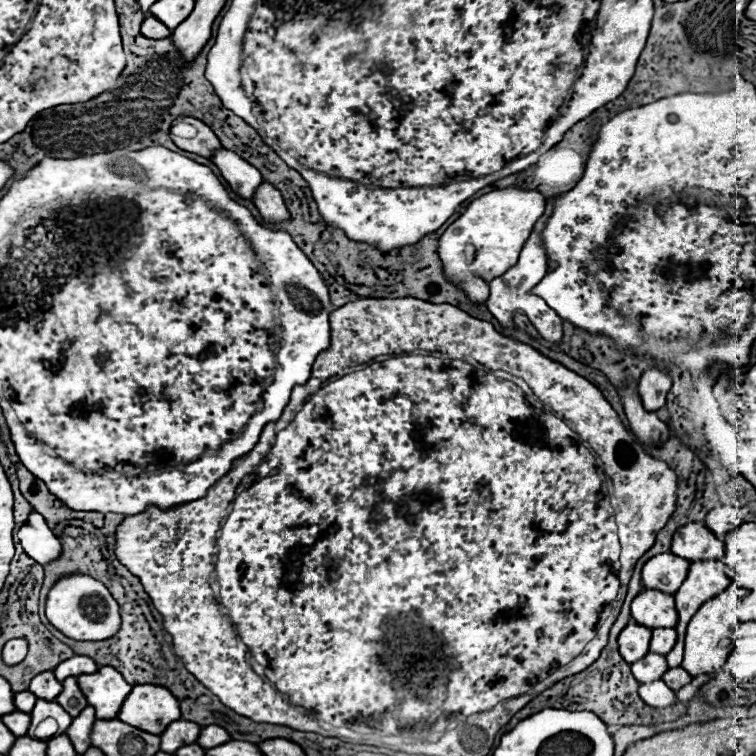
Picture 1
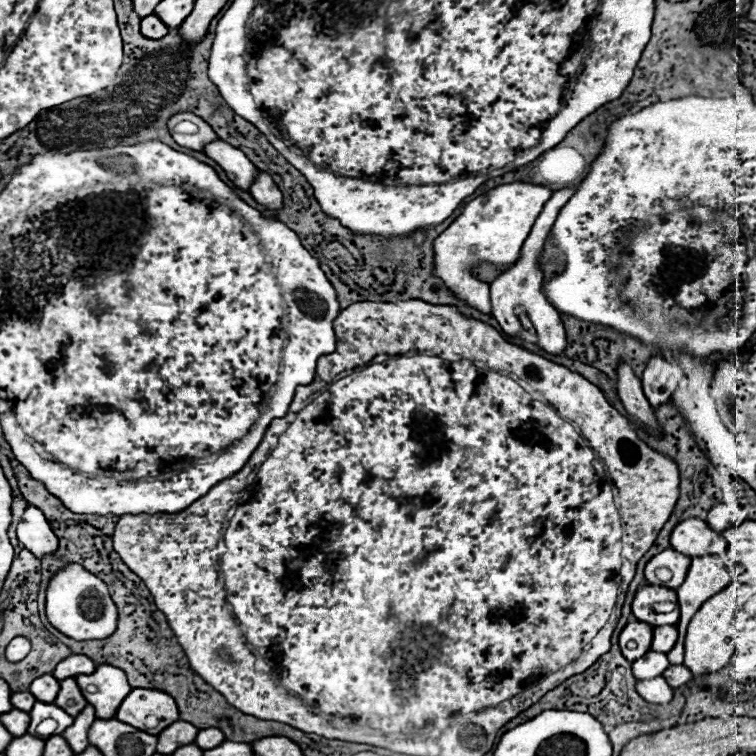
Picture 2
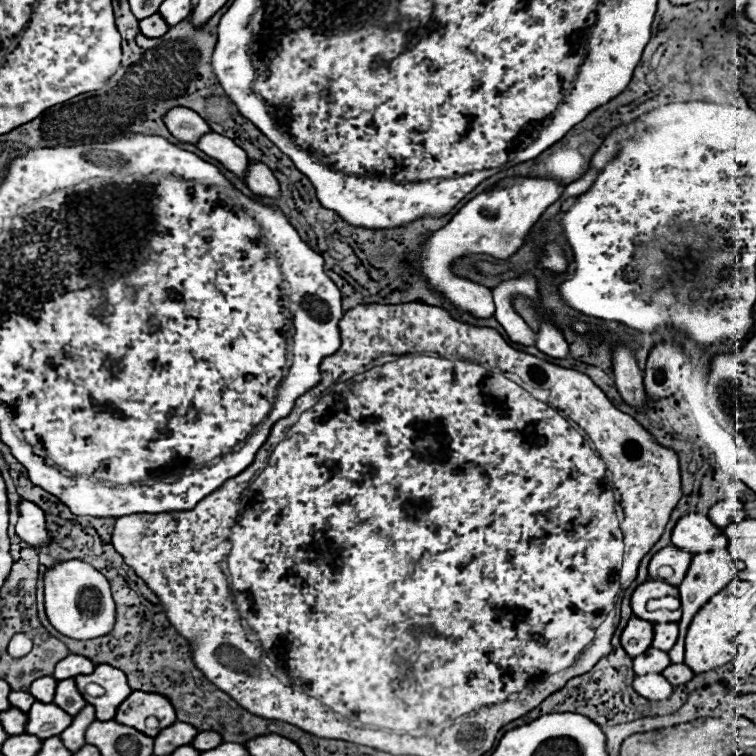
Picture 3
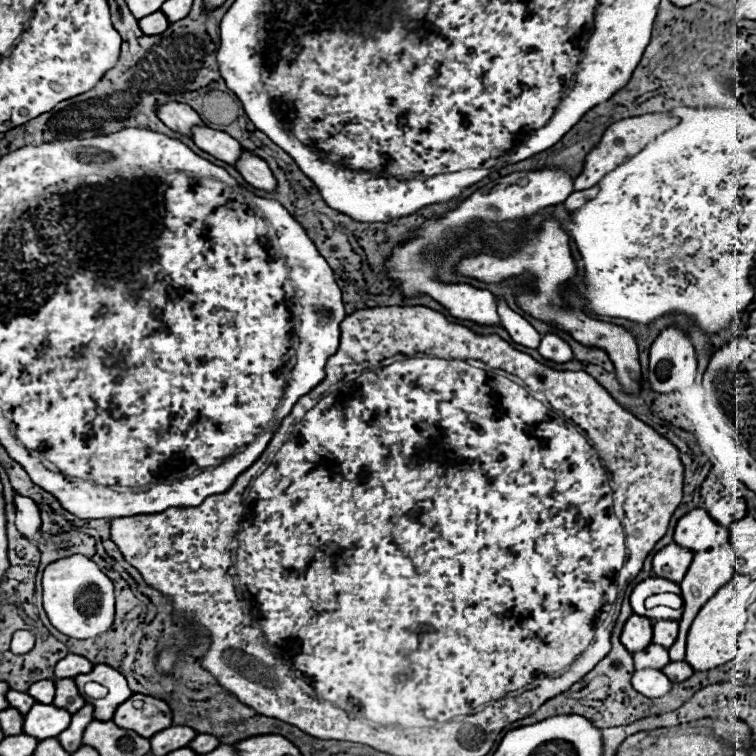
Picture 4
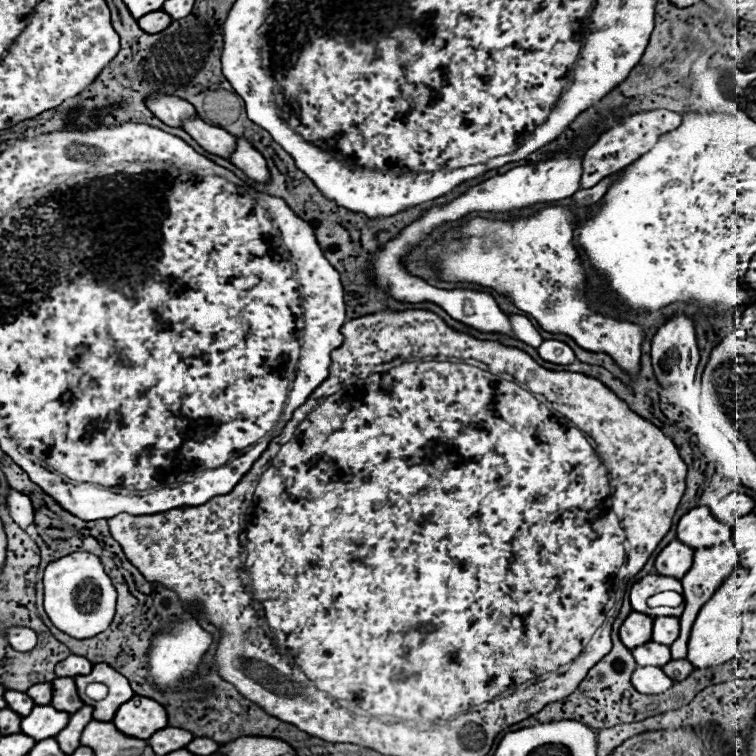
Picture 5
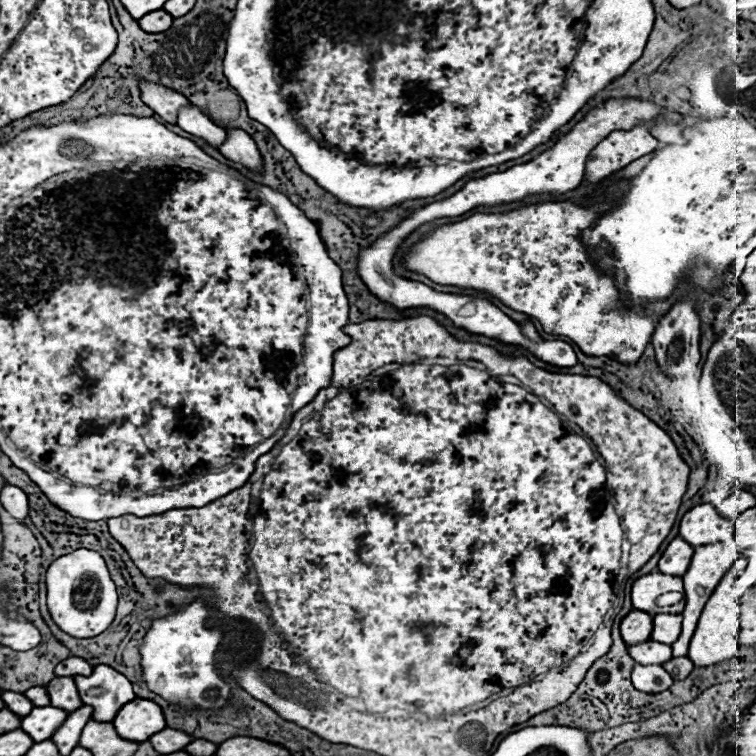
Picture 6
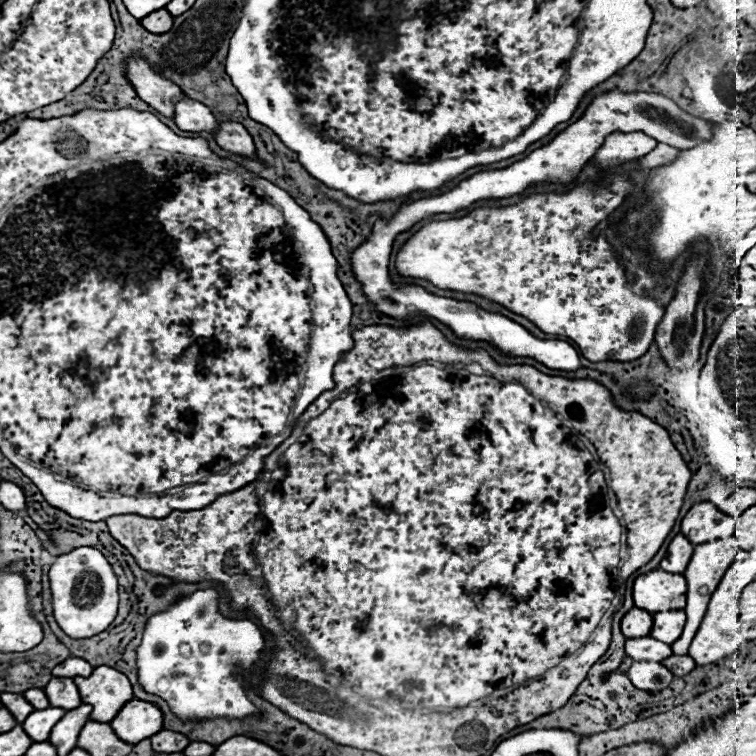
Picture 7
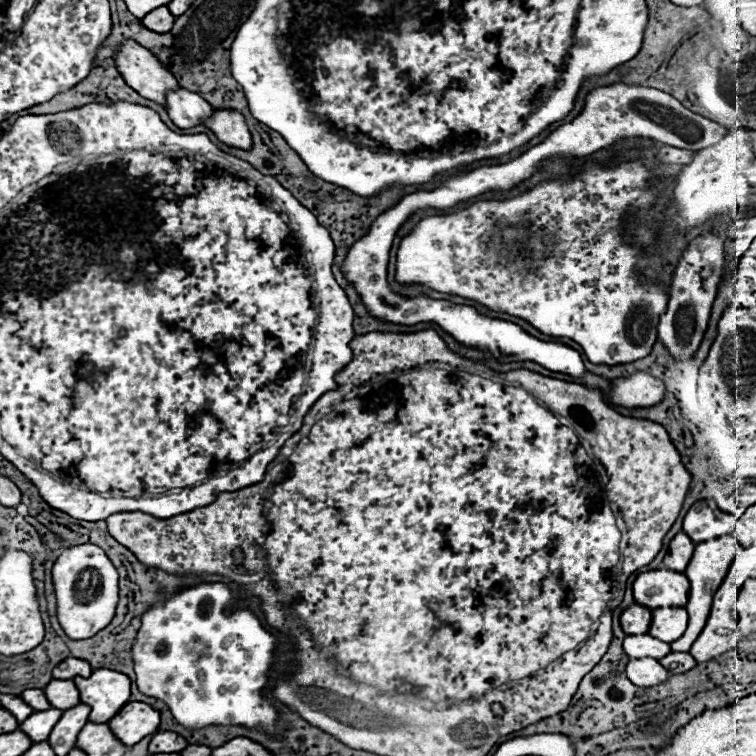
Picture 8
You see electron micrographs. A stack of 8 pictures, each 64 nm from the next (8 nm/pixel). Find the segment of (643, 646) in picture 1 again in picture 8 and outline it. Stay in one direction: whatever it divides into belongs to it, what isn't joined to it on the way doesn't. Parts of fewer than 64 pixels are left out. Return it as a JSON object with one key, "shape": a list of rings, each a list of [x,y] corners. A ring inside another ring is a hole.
{"shape":[[[632,604],[622,612],[620,624],[626,634],[646,634],[646,630],[650,628],[650,610],[644,606]]]}

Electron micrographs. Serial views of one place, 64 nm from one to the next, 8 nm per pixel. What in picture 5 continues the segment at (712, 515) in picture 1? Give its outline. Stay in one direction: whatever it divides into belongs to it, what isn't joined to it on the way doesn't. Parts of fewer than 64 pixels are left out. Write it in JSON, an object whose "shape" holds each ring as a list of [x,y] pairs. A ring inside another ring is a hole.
{"shape":[[[734,492],[728,498],[724,498],[718,506],[714,506],[712,508],[712,514],[720,522],[732,526],[738,518],[746,516],[750,510],[752,510],[752,500],[744,492]]]}

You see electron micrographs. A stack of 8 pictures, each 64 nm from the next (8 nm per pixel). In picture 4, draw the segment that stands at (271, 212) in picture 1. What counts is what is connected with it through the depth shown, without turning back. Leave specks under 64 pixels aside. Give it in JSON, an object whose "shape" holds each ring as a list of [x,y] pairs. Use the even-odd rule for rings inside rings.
{"shape":[[[246,150],[242,152],[242,156],[238,160],[238,172],[244,176],[244,180],[248,184],[252,184],[258,190],[264,190],[264,192],[276,190],[276,178],[272,176],[266,162],[262,162],[262,158],[252,156]]]}

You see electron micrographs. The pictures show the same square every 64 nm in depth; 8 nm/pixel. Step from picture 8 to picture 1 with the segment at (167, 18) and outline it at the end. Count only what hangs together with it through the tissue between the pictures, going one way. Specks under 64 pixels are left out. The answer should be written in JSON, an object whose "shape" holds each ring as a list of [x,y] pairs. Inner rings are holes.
{"shape":[[[148,16],[148,18],[144,20],[144,24],[142,24],[142,36],[146,36],[146,38],[162,40],[162,38],[168,38],[170,34],[172,34],[172,30],[166,28],[166,26],[162,26],[162,22],[158,22],[158,20],[152,18],[152,16]]]}

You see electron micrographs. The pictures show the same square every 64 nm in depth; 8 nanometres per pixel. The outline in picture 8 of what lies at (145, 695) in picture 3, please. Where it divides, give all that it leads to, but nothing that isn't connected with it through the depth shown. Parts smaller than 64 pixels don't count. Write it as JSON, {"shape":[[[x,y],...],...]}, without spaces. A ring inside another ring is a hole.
{"shape":[[[130,702],[108,722],[108,726],[122,744],[134,746],[134,742],[158,730],[160,712],[144,702]]]}

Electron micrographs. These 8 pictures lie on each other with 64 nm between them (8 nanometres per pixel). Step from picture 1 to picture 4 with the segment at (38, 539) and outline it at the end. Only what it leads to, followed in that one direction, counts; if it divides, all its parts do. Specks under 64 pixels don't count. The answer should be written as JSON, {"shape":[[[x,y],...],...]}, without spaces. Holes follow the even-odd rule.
{"shape":[[[16,496],[14,502],[16,502],[16,528],[22,536],[32,540],[32,536],[40,534],[40,524],[42,524],[40,510],[36,502],[26,496]]]}

